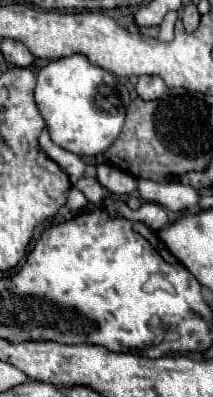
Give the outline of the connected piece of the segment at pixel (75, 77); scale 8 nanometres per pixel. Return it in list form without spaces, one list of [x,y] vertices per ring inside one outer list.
[[[71,55],[49,61],[37,73],[35,103],[55,145],[77,155],[97,157],[103,155],[121,133],[129,105],[129,91],[115,75],[91,65],[87,57]]]

